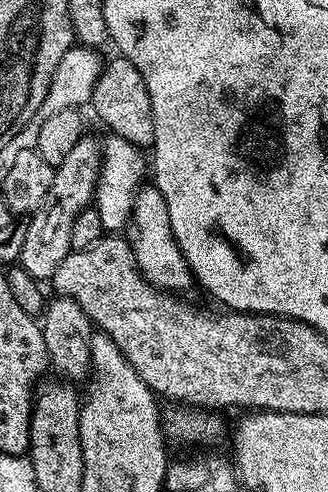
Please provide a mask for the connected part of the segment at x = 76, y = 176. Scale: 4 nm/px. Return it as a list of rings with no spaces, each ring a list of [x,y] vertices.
[[[82,135],[77,143],[75,143],[75,147],[72,148],[71,152],[67,154],[67,159],[63,159],[63,163],[59,166],[56,166],[53,171],[53,182],[51,183],[51,187],[49,188],[49,192],[44,194],[40,198],[41,201],[41,210],[38,211],[37,214],[34,215],[33,218],[28,218],[26,227],[25,227],[25,238],[23,239],[23,251],[21,252],[21,256],[19,258],[19,264],[22,269],[26,269],[32,277],[38,283],[44,282],[45,280],[52,278],[53,272],[57,270],[59,267],[59,263],[63,263],[63,259],[67,259],[67,255],[71,252],[69,244],[71,243],[71,227],[75,223],[75,215],[79,215],[79,211],[83,211],[84,209],[90,208],[91,202],[94,200],[95,194],[97,192],[97,177],[101,174],[101,145],[99,141],[96,141],[93,137],[88,137],[88,135]]]

